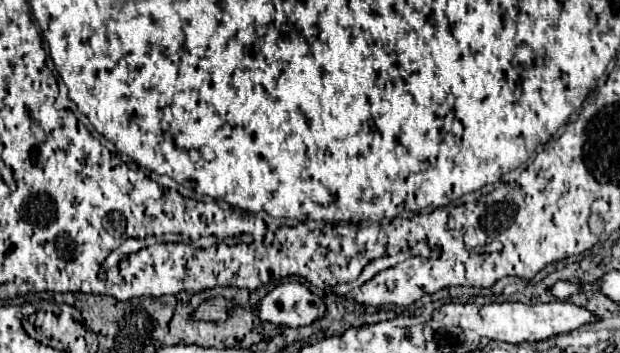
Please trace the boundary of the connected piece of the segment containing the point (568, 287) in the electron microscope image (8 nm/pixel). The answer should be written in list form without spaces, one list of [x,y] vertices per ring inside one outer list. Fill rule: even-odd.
[[[558,281],[554,287],[552,287],[552,295],[560,301],[566,301],[570,299],[572,295],[578,295],[582,291],[582,283],[572,283],[572,281]]]

